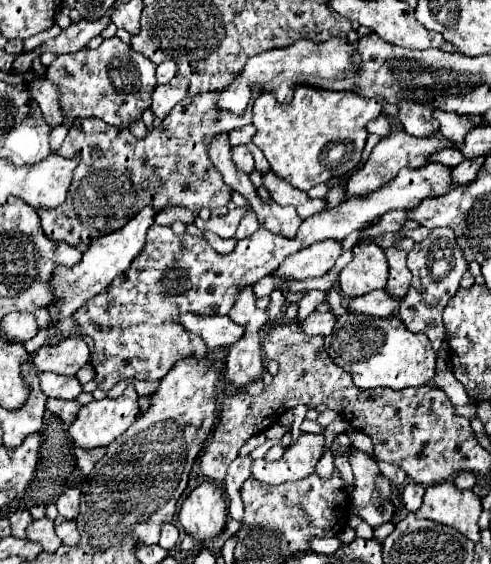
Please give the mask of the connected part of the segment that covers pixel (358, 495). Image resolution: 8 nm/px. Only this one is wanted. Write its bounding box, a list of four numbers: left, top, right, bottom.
[350,452,394,528]

